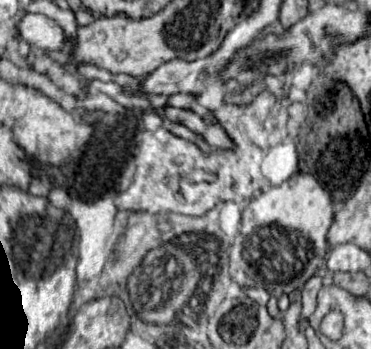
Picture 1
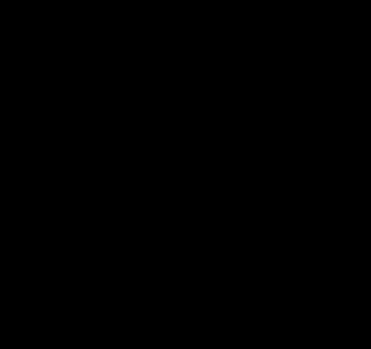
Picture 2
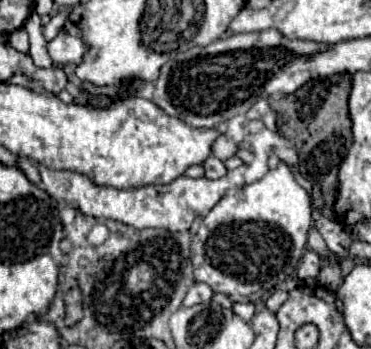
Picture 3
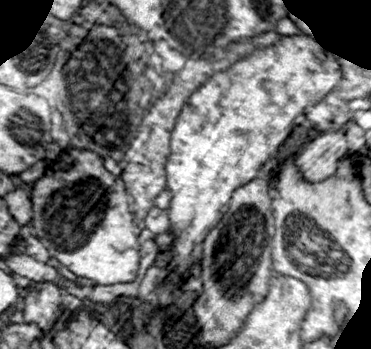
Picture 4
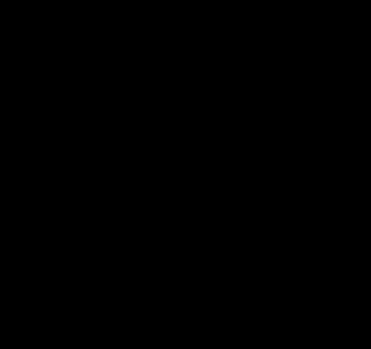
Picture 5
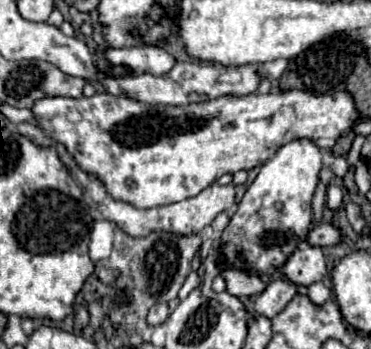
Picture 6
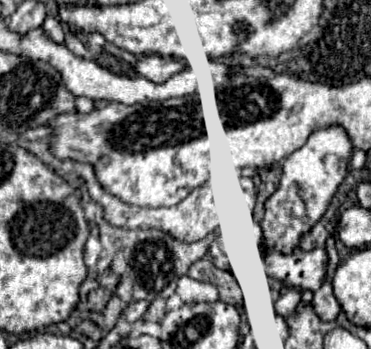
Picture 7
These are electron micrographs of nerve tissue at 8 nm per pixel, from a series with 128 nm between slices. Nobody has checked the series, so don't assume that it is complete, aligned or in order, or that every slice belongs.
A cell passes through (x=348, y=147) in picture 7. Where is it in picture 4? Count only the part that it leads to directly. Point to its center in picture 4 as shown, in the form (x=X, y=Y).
(x=80, y=210)

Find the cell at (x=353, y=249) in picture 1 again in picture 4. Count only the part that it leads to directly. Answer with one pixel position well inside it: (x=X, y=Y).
(x=33, y=249)

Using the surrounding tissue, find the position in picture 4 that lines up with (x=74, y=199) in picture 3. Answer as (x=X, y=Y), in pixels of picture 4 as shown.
(x=198, y=64)

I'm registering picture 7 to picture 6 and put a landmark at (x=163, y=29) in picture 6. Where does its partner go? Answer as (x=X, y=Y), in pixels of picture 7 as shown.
(x=156, y=33)

